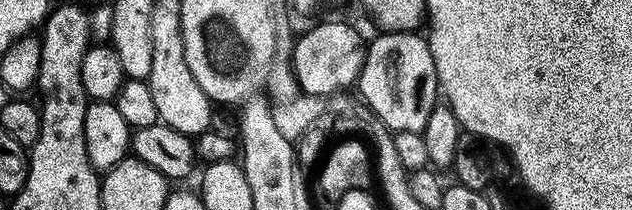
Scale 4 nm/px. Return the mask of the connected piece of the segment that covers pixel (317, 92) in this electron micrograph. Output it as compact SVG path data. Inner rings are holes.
M331 21L300 34L294 42L291 58L298 88L306 95L326 98L342 87L354 86L365 62L364 47L365 39L349 23Z

